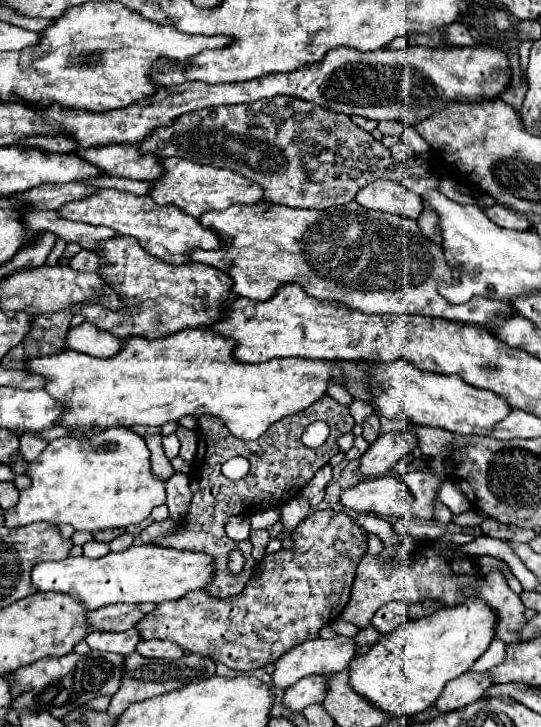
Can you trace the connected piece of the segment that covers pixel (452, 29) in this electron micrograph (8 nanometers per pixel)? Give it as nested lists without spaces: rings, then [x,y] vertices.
[[[453,22],[449,28],[447,28],[447,40],[453,44],[453,46],[477,46],[479,42],[469,34],[469,30],[459,24],[459,22]]]

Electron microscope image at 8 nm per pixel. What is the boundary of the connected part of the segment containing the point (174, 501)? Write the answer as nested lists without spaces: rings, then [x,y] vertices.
[[[173,472],[169,480],[165,480],[165,490],[167,490],[167,506],[169,506],[169,516],[173,520],[181,520],[183,512],[187,512],[191,504],[191,490],[189,490],[189,476],[183,472]]]

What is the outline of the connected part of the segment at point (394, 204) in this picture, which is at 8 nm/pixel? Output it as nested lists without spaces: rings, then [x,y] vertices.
[[[377,178],[377,180],[373,180],[371,184],[367,184],[359,190],[355,200],[365,208],[385,210],[385,212],[401,214],[401,216],[413,218],[413,220],[417,220],[417,216],[423,210],[423,204],[421,204],[419,196],[405,190],[395,180]]]

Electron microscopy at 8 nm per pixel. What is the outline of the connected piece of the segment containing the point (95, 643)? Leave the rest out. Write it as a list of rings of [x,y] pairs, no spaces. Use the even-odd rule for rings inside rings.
[[[131,628],[127,632],[93,632],[85,638],[91,650],[109,650],[119,654],[135,652],[135,646],[141,638],[137,638],[137,630]]]

